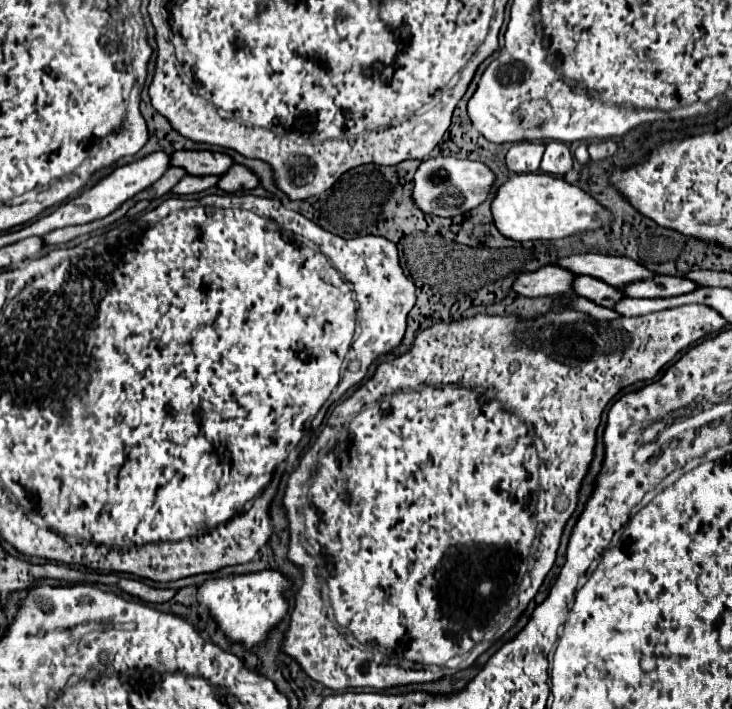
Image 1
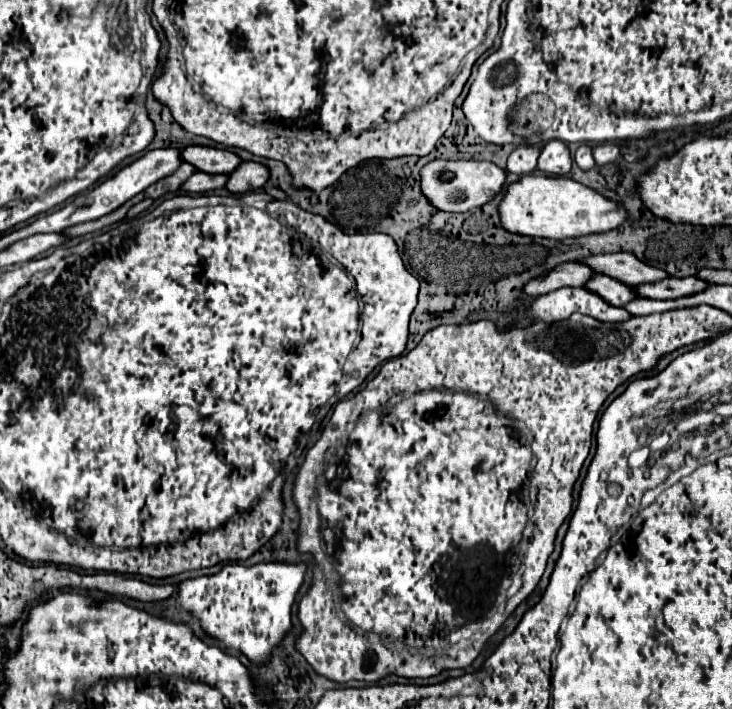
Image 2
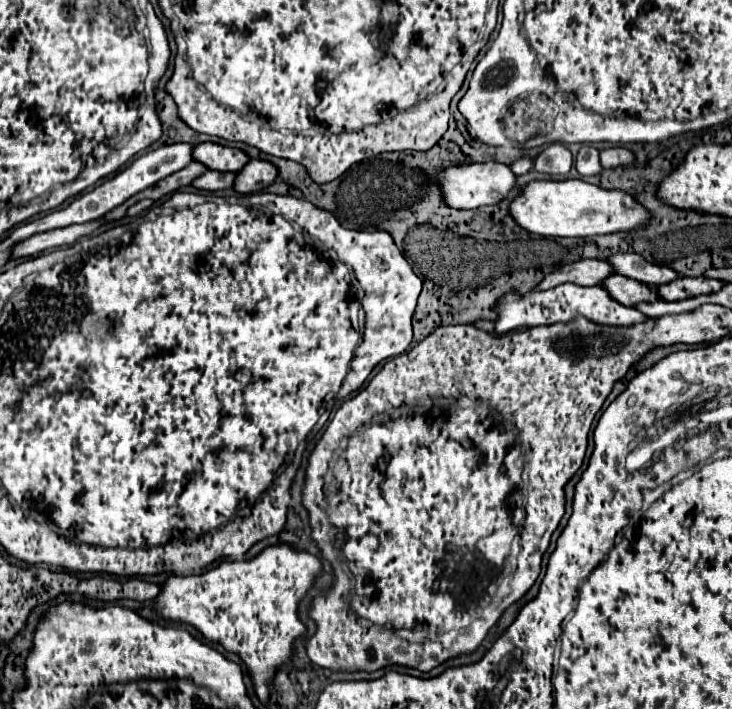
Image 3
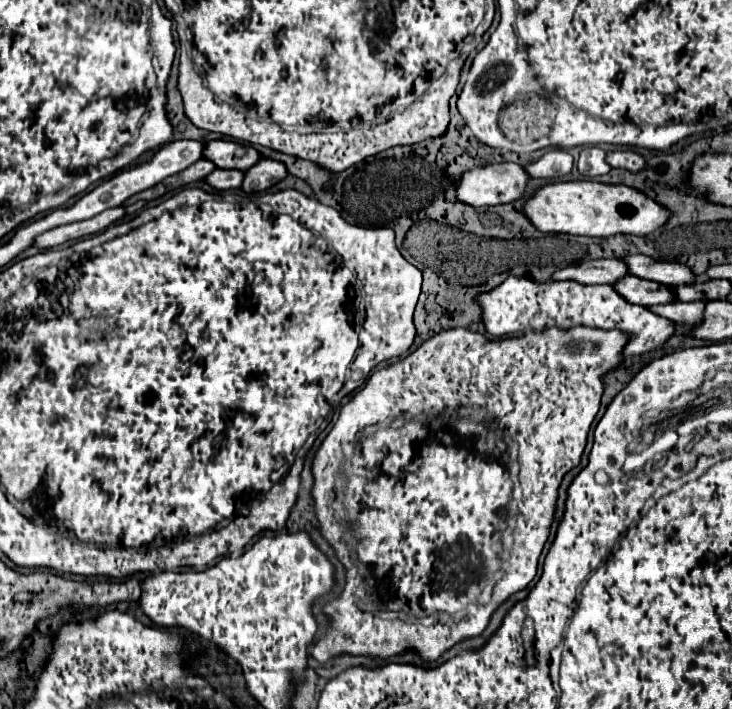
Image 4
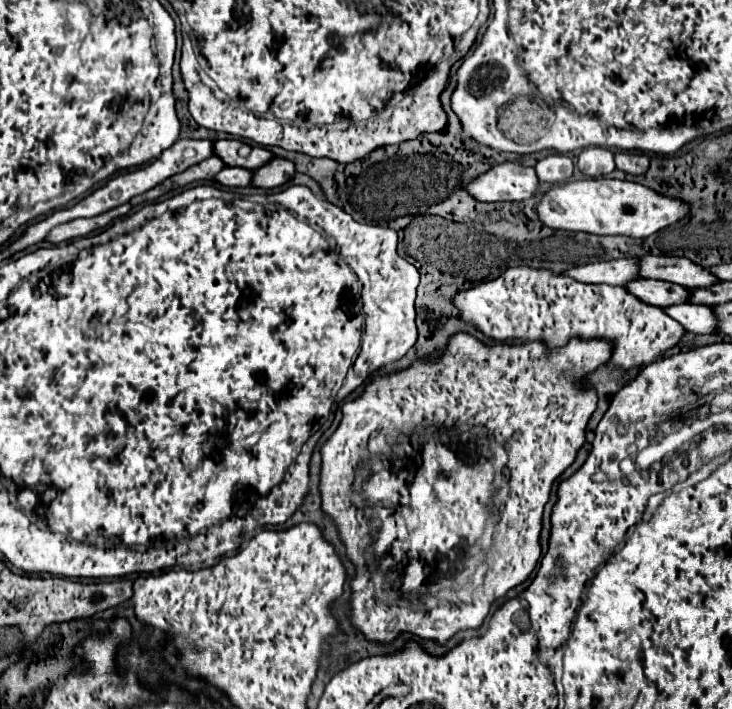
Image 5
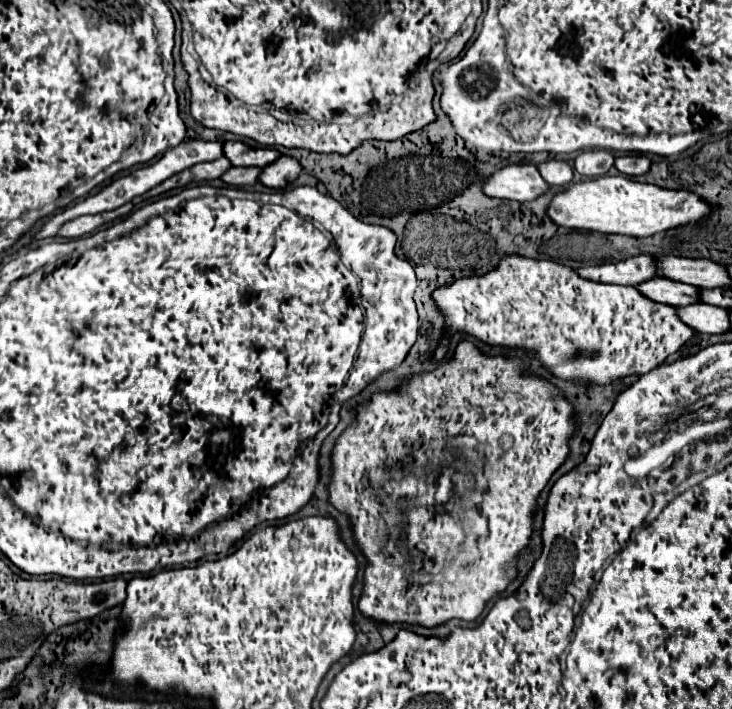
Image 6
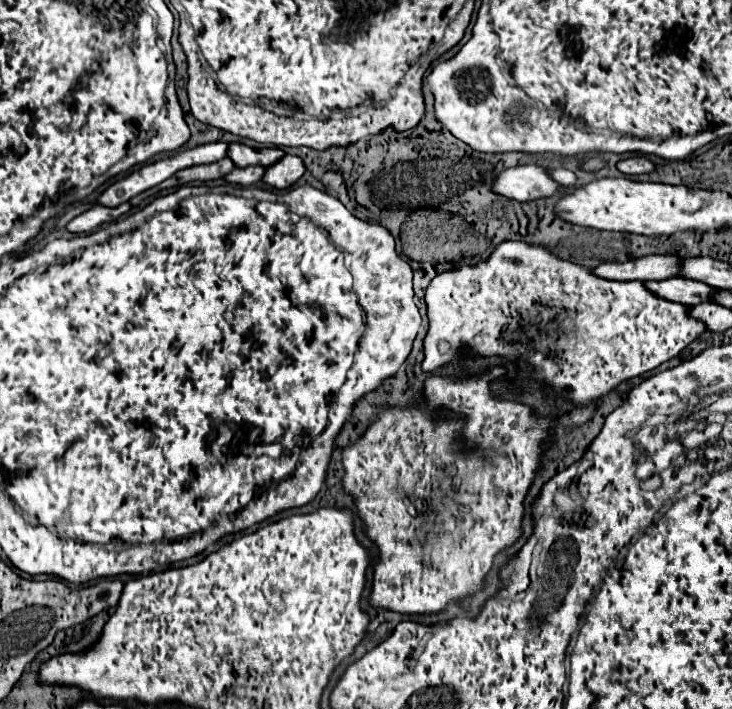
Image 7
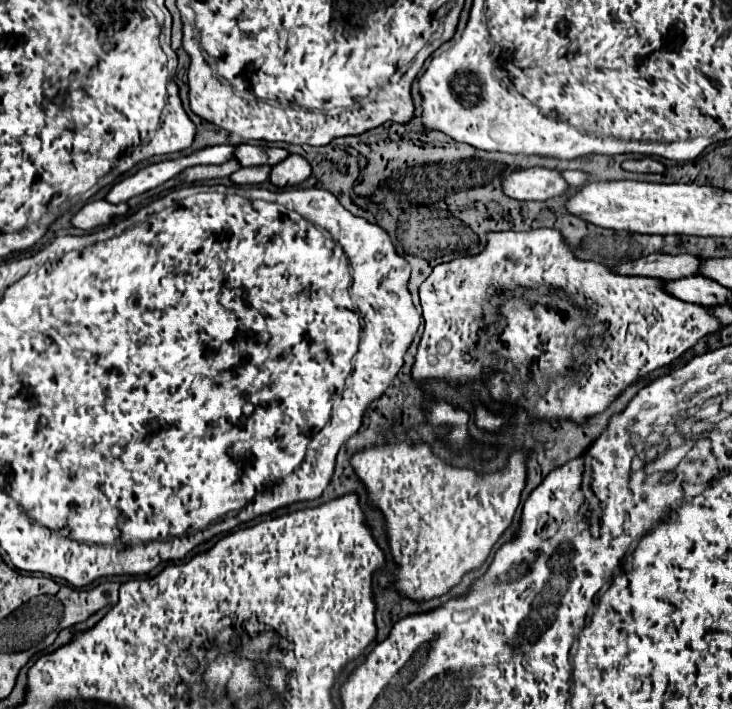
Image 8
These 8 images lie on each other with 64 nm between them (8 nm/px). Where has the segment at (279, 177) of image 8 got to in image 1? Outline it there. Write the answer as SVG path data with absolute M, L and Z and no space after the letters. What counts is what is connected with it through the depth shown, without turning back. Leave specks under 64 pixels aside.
M232 164L232 168L226 170L226 172L220 176L220 180L218 180L216 186L218 186L220 190L224 190L224 192L234 194L234 192L242 192L242 190L252 190L252 188L256 188L256 186L258 186L258 178L256 178L248 168L240 166L240 164Z

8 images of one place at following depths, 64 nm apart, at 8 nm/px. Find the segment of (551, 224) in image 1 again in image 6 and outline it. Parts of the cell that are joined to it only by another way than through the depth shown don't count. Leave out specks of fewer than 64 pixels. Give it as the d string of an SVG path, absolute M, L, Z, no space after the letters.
M600 176L584 182L570 184L566 190L554 194L552 202L546 208L550 220L564 228L574 230L590 230L602 234L626 234L634 238L652 236L656 232L664 232L676 226L684 226L688 222L700 220L708 216L714 208L706 204L692 192L682 190L666 190L654 184L632 182L624 176Z

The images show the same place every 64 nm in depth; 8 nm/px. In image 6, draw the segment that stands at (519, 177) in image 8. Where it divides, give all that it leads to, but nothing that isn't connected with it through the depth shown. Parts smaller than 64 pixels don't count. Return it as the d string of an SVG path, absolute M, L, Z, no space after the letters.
M508 164L494 172L482 186L482 192L486 192L490 198L516 202L534 200L546 190L548 184L534 164Z

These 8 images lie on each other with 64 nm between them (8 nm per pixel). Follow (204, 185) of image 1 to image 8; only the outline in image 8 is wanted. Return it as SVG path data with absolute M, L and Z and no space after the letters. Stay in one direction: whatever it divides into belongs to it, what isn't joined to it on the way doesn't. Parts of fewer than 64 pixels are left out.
M252 166L252 168L240 168L230 176L230 180L238 186L258 186L264 184L270 176L270 166Z

